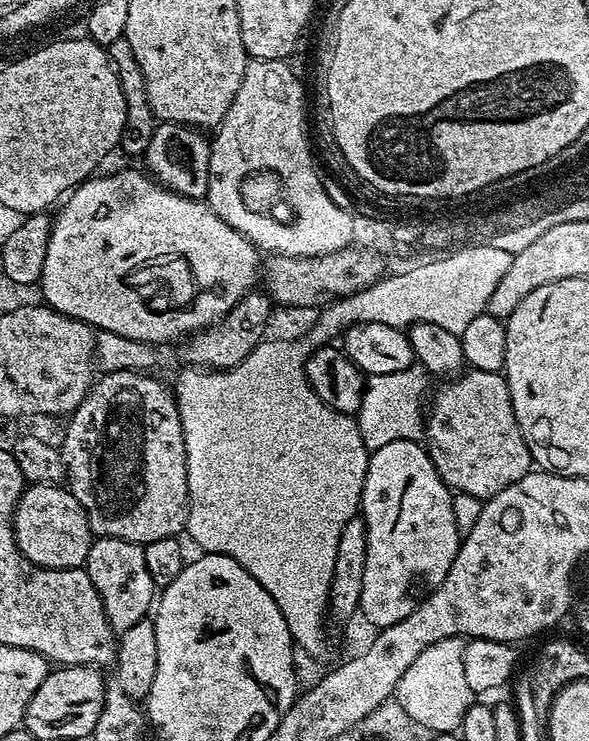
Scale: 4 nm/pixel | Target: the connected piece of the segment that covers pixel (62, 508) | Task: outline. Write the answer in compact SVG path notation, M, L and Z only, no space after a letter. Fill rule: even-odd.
M28 484L12 515L18 546L40 568L84 568L94 533L78 498L60 484Z

